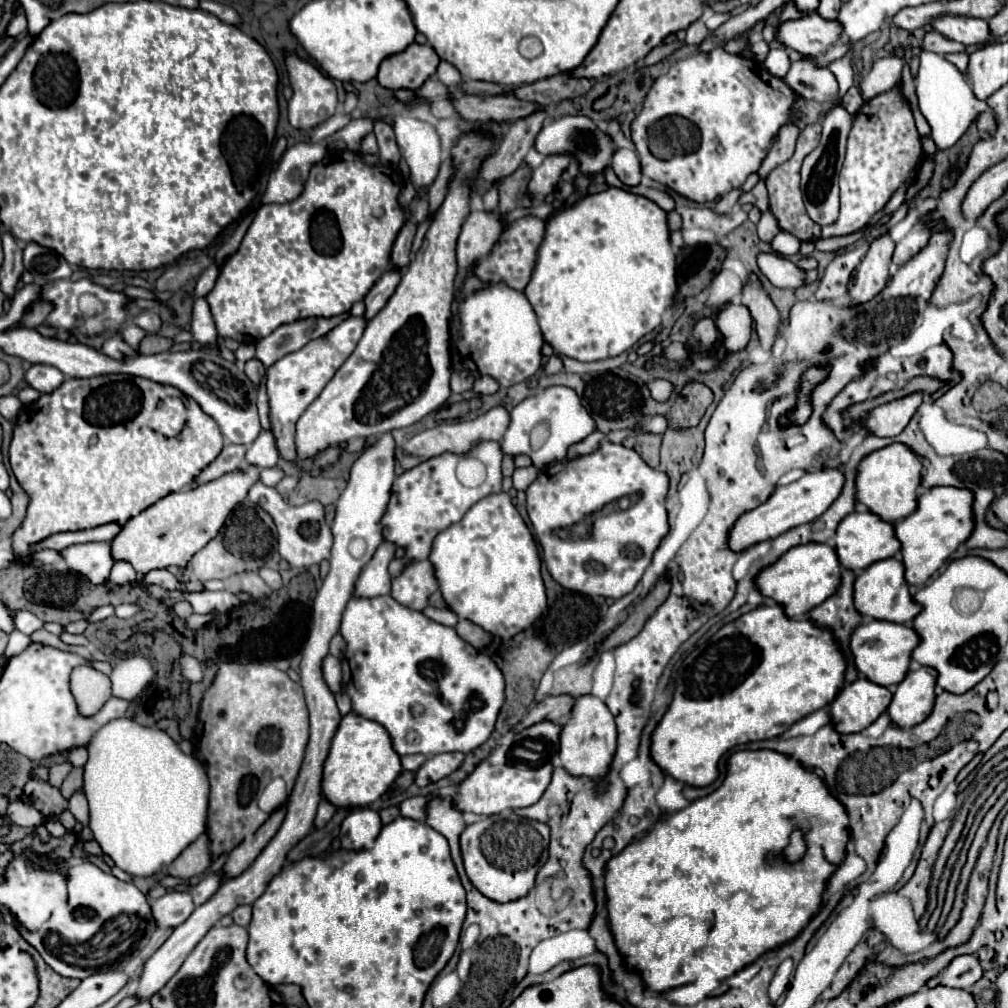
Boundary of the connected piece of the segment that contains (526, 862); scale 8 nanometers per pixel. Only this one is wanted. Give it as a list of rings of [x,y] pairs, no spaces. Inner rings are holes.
[[[499,813],[467,825],[461,833],[459,843],[469,881],[485,897],[503,903],[523,897],[533,887],[537,869],[547,861],[549,827],[545,823],[529,821],[515,813],[505,813],[505,815]],[[487,827],[489,827],[489,837],[487,837],[489,843],[485,847],[483,833]]]

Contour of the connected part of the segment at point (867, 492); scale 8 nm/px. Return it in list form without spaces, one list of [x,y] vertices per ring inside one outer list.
[[[901,443],[887,445],[877,449],[861,459],[855,475],[855,501],[865,505],[871,513],[881,517],[883,521],[895,523],[901,517],[907,517],[917,507],[917,487],[921,479],[921,461],[913,457],[909,449]]]

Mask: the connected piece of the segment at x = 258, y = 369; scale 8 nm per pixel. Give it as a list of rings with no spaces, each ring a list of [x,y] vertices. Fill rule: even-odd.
[[[251,359],[245,363],[245,375],[251,379],[251,383],[261,383],[261,379],[265,377],[265,367],[261,361]]]

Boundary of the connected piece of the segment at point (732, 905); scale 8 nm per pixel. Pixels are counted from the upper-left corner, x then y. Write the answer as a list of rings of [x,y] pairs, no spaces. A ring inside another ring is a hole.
[[[769,749],[733,753],[727,759],[727,775],[725,775],[725,781],[719,789],[715,789],[713,793],[709,793],[701,799],[691,801],[681,811],[665,815],[663,819],[659,819],[655,823],[655,827],[645,837],[629,843],[621,853],[613,855],[605,865],[603,879],[605,879],[609,931],[615,939],[615,947],[617,947],[619,955],[623,957],[623,965],[627,967],[627,971],[639,973],[643,979],[643,985],[649,991],[663,993],[667,989],[675,989],[675,987],[693,983],[699,977],[707,975],[709,971],[717,973],[717,979],[727,979],[733,973],[741,971],[745,965],[753,963],[765,951],[791,941],[809,923],[809,919],[817,913],[817,909],[821,905],[821,889],[825,887],[829,873],[833,873],[833,869],[837,869],[837,865],[841,863],[841,857],[845,857],[845,843],[849,839],[849,833],[845,833],[843,819],[845,819],[845,807],[835,797],[829,797],[829,791],[825,789],[825,785],[821,785],[821,779],[815,773],[801,769],[801,765],[797,765],[797,761],[789,761],[789,757],[781,757],[781,753],[773,753]],[[797,829],[803,831],[807,851],[799,861],[789,863],[783,859],[783,851],[787,849],[787,845],[791,841],[789,839],[791,833]]]

